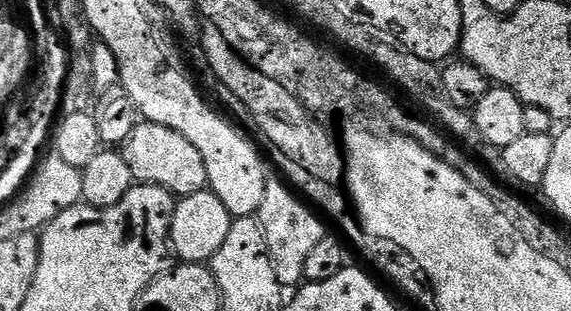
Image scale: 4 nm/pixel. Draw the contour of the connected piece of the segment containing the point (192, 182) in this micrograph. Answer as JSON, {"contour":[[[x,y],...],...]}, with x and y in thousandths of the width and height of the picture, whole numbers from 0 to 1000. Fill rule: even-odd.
{"contour":[[[245,386],[243,402],[226,434],[226,447],[215,457],[212,489],[219,511],[219,527],[226,534],[231,585],[247,595],[273,595],[284,608],[296,611],[308,637],[329,633],[340,621],[357,617],[363,608],[359,524],[352,511],[352,492],[345,486],[345,473],[338,473],[338,460],[331,460],[331,447],[324,447],[324,434],[289,408],[277,386]]]}

